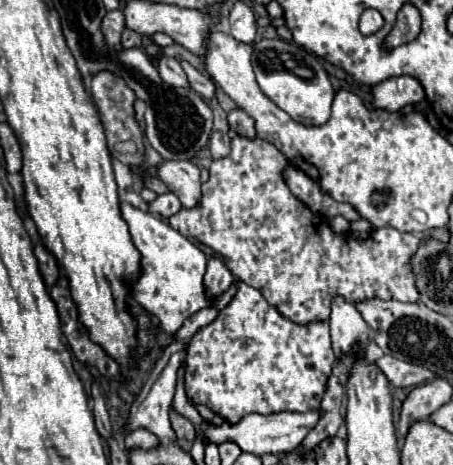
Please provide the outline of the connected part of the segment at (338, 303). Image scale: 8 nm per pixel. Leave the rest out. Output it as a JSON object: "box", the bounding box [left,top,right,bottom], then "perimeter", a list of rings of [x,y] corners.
{"box":[329,296,369,358],"perimeter":[[[341,296],[333,298],[329,322],[333,350],[339,358],[351,356],[353,342],[361,342],[363,348],[369,344],[369,328],[365,326],[365,320],[361,318],[361,314],[357,314],[357,308],[345,298]]]}

